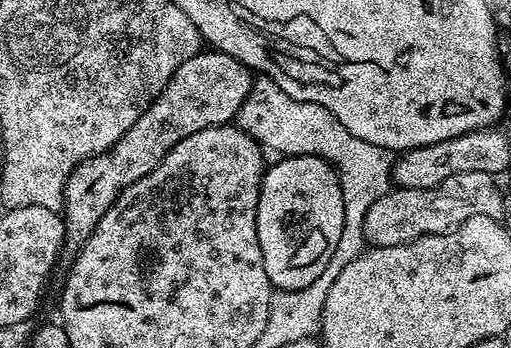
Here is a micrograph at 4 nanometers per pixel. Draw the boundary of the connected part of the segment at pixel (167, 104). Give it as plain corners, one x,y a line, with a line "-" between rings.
209,48
207,51
201,51
194,55
194,59
186,59
182,63
182,67
178,67
178,71
174,71
174,75
166,83
166,87
162,90
158,96
151,98
141,108
140,118
134,123
134,127
130,127
130,131
126,131
126,135
122,135
118,139
118,143
114,143
111,149
106,153
95,153
93,157
88,157
82,163
78,163
78,167
70,175
70,179
66,183
64,188
64,203
62,206
62,218
64,220
64,248
63,252
69,255
75,255
80,252
80,248
90,239
91,233
95,229
95,225
99,223
99,220
106,215
106,211
115,200
118,199
120,193
124,188
130,187
132,183
137,183
138,179
142,179
144,175
150,175
154,171
154,167
158,167
158,163
162,163
162,159
168,154
172,148
182,139
186,139
186,135
194,135
194,131
206,131
206,127
218,127
219,125
227,125
235,122
236,113
242,107
242,103
246,99
246,95
252,89
252,82
254,80
253,70
246,68
242,62
238,59
234,59
230,55
225,53
219,53
217,49

